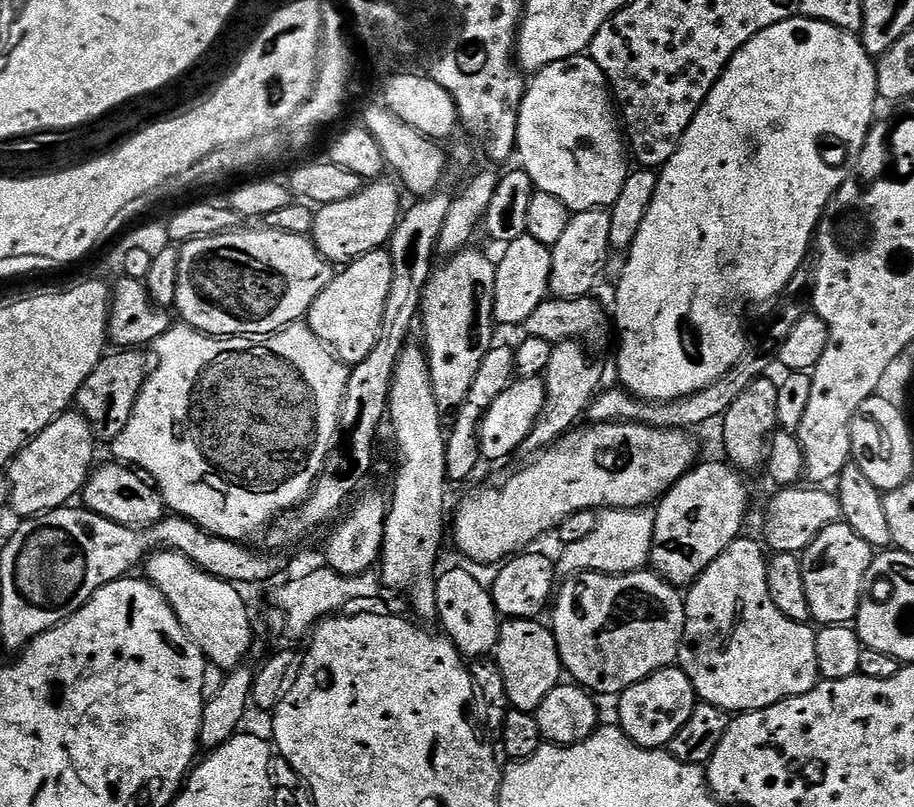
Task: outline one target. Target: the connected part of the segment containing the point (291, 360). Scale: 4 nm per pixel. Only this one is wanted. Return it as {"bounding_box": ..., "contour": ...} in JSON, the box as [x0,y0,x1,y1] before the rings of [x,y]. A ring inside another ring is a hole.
{"bounding_box":[110,322,349,541],"contour":[[[297,322],[270,336],[225,336],[217,338],[206,336],[202,332],[187,326],[173,326],[154,345],[154,367],[148,373],[148,380],[140,392],[138,402],[132,411],[130,422],[116,440],[111,441],[110,448],[117,461],[143,470],[154,481],[157,488],[164,493],[164,503],[177,516],[185,516],[200,528],[213,532],[227,540],[247,541],[251,532],[259,533],[289,508],[304,503],[308,499],[316,479],[324,470],[328,453],[334,447],[340,427],[340,407],[348,385],[349,365],[337,358],[327,344],[312,333],[307,323]]]}

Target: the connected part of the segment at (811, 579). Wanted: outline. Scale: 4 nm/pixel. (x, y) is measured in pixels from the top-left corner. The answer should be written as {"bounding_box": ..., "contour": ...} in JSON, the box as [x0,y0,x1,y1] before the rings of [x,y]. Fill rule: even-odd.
{"bounding_box":[800,522,874,625],"contour":[[[843,522],[826,525],[803,550],[800,556],[802,566],[802,583],[806,586],[806,602],[810,602],[810,614],[817,625],[829,624],[851,625],[860,608],[862,582],[874,549],[868,545],[866,538],[858,538],[854,530]]]}

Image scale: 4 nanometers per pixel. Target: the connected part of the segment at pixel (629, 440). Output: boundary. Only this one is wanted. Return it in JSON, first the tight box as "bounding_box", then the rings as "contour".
{"bounding_box":[456,422,697,566],"contour":[[[623,422],[618,424],[593,424],[589,423],[588,428],[585,426],[577,426],[572,431],[567,432],[561,440],[556,441],[555,444],[545,448],[543,452],[539,453],[535,458],[529,459],[528,464],[521,472],[516,472],[508,481],[505,482],[504,488],[476,488],[464,501],[460,504],[460,509],[456,512],[456,544],[460,547],[460,552],[464,556],[469,556],[476,564],[492,564],[491,566],[499,565],[501,562],[525,551],[536,539],[539,538],[543,532],[559,529],[560,523],[564,521],[567,516],[574,514],[578,510],[586,510],[587,508],[593,510],[607,510],[609,508],[643,508],[651,505],[653,502],[659,501],[661,497],[667,493],[672,485],[679,482],[679,480],[686,475],[686,473],[694,467],[697,463],[696,444],[691,440],[689,433],[683,428],[651,428],[645,424],[625,424]]]}

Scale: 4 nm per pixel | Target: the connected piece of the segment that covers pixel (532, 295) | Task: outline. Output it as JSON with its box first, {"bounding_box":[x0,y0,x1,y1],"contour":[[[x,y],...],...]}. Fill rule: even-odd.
{"bounding_box":[494,235,551,326],"contour":[[[526,235],[518,242],[510,242],[498,256],[496,281],[494,282],[494,320],[497,325],[516,324],[522,326],[543,300],[549,299],[551,247],[538,238]]]}

